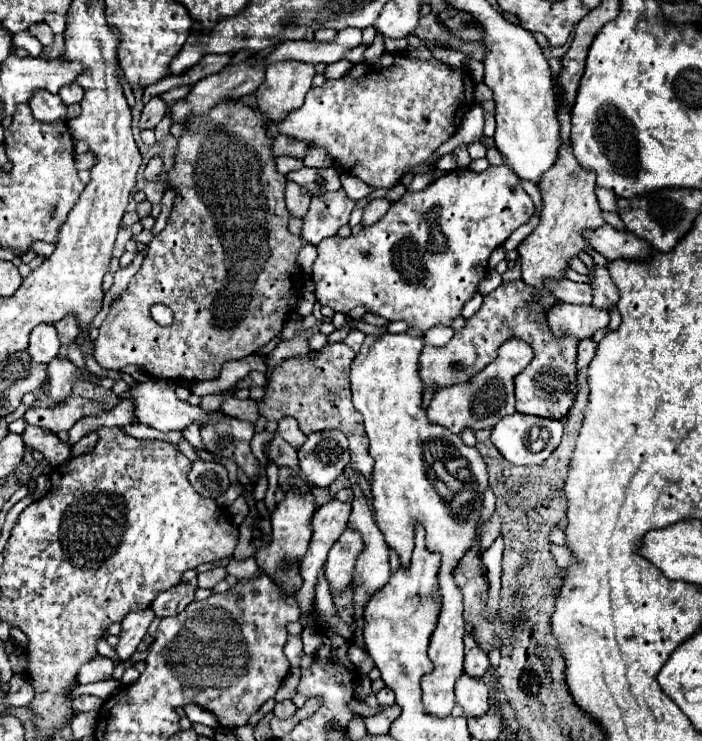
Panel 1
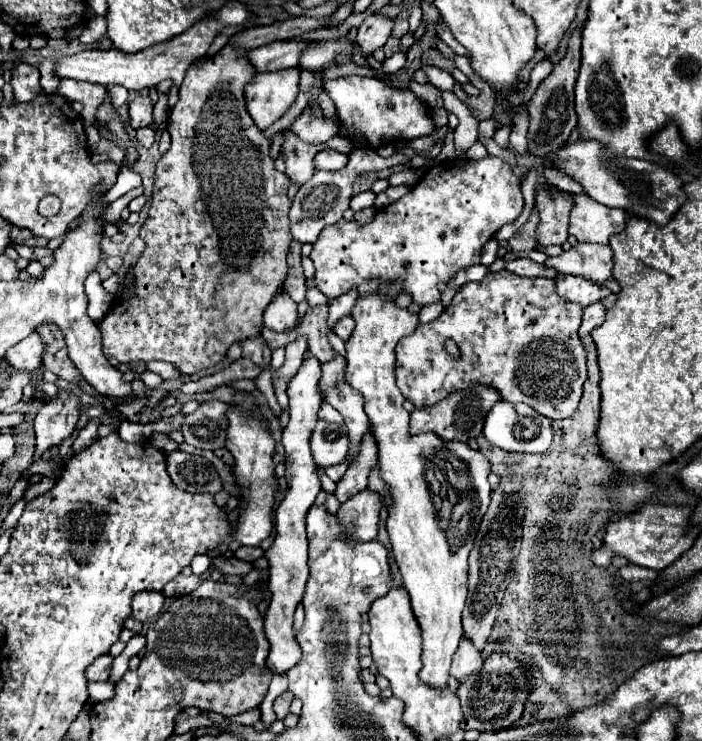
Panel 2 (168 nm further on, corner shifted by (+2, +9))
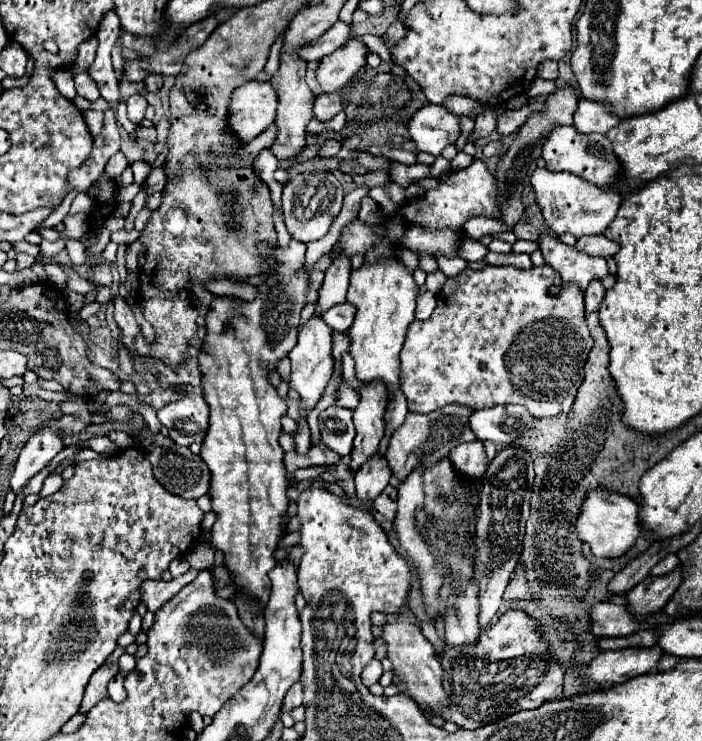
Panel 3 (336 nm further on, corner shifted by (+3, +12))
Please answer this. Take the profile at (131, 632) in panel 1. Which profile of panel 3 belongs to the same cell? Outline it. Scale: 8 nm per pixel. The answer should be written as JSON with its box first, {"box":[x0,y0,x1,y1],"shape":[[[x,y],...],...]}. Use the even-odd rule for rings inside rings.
{"box":[141,570,197,612],"shape":[[[189,570],[187,574],[171,580],[145,580],[141,584],[141,600],[147,604],[149,612],[157,612],[157,608],[161,608],[167,600],[175,596],[177,590],[189,584],[193,576],[197,576],[197,570]]]}

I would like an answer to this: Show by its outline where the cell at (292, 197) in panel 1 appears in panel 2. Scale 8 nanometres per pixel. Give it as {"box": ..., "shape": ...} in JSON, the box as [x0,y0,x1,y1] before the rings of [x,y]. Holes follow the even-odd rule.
{"box":[282,131,324,187],"shape":[[[284,131],[282,155],[286,159],[286,175],[290,177],[292,183],[296,183],[300,187],[312,179],[312,175],[314,175],[312,159],[322,149],[324,147],[302,143],[300,139],[294,139],[294,135],[290,135],[290,131]]]}

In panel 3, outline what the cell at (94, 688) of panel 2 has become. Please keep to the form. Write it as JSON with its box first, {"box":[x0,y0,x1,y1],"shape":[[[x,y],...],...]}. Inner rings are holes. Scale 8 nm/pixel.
{"box":[109,674,127,702],"shape":[[[117,674],[111,682],[109,682],[109,698],[113,702],[121,702],[127,698],[127,692],[125,692],[125,686],[123,686],[123,676]]]}

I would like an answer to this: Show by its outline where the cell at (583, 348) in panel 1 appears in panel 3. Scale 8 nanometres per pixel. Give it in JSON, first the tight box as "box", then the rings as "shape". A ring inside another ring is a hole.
{"box":[585,280,605,312],"shape":[[[593,280],[589,284],[589,288],[585,290],[585,312],[595,312],[603,300],[603,294],[605,294],[605,288],[599,280]]]}

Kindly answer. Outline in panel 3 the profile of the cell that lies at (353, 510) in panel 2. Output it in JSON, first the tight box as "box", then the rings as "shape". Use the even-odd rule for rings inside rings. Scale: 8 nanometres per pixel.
{"box":[355,452,391,500],"shape":[[[375,452],[355,474],[355,494],[359,500],[375,500],[389,484],[391,470],[387,460]]]}

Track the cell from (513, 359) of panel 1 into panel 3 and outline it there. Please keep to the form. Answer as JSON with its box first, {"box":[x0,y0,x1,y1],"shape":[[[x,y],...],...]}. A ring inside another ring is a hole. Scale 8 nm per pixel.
{"box":[385,406,475,482],"shape":[[[445,406],[429,414],[417,414],[409,412],[407,420],[393,432],[385,458],[389,462],[389,468],[393,470],[393,476],[397,476],[401,482],[419,466],[433,466],[435,462],[443,460],[449,450],[463,442],[473,442],[475,436],[469,432],[469,416],[471,408],[461,408],[461,406]]]}

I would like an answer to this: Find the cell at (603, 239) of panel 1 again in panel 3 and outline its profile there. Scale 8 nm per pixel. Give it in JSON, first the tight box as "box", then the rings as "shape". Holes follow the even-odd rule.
{"box":[531,168,621,236],"shape":[[[537,168],[531,176],[531,184],[537,196],[537,204],[541,208],[541,214],[545,218],[545,224],[555,232],[563,234],[569,232],[573,236],[585,236],[585,234],[603,234],[603,230],[611,224],[615,218],[619,206],[621,206],[621,194],[613,190],[597,188],[595,184],[589,184],[587,180],[579,180],[577,176],[569,172],[551,172],[547,168]]]}

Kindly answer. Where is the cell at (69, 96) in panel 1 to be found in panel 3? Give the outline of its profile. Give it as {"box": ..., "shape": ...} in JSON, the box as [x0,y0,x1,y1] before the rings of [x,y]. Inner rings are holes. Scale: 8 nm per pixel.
{"box":[73,72,101,102],"shape":[[[81,72],[81,74],[75,74],[73,78],[75,78],[75,88],[77,88],[77,94],[79,94],[79,96],[87,98],[89,102],[95,102],[95,100],[101,96],[97,84],[91,80],[89,74]]]}

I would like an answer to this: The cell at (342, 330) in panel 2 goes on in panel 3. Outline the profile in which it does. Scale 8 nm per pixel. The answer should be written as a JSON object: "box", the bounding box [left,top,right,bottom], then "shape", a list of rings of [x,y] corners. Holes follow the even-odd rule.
{"box":[321,302,355,332],"shape":[[[343,302],[343,304],[337,304],[333,308],[329,308],[327,312],[323,312],[321,316],[333,330],[337,332],[347,332],[353,324],[353,318],[355,318],[355,306],[349,304],[349,302]]]}

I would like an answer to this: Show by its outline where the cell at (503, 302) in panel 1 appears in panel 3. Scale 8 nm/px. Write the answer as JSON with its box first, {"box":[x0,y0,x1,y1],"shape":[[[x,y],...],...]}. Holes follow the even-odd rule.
{"box":[401,266,593,418],"shape":[[[485,266],[481,270],[465,270],[455,278],[447,278],[441,292],[437,294],[437,308],[427,320],[413,320],[413,324],[407,330],[407,338],[401,350],[401,390],[407,396],[409,410],[411,412],[433,412],[437,408],[443,408],[445,404],[461,404],[471,410],[491,408],[491,406],[507,406],[507,404],[521,404],[525,406],[531,416],[545,418],[545,416],[557,416],[571,410],[571,404],[575,400],[575,394],[583,382],[583,366],[593,348],[593,338],[589,334],[587,322],[585,322],[585,304],[583,304],[583,290],[577,284],[563,284],[561,276],[553,272],[553,268],[545,266],[533,266],[529,270],[519,270],[513,266]],[[551,286],[561,286],[559,294],[549,294]]]}

